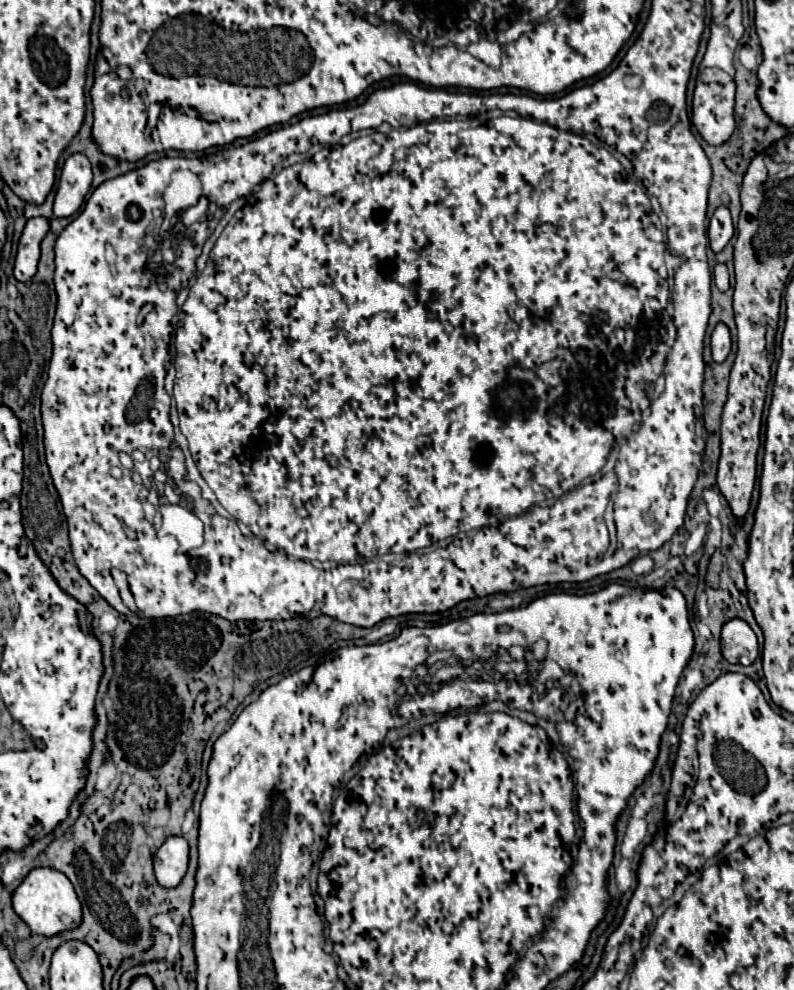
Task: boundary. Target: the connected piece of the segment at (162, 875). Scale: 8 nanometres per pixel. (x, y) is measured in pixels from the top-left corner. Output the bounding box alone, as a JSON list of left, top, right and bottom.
[153,836,189,888]

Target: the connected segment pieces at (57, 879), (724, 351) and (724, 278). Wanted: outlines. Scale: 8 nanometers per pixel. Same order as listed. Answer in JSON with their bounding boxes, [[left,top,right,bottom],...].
[[13,868,81,936],[711,324,731,362],[713,264,729,292]]

